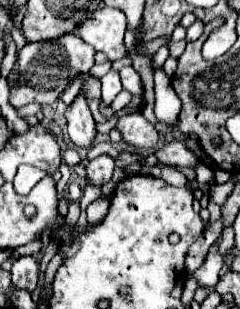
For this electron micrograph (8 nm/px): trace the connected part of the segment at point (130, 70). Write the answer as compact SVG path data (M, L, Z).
M133 66L123 67L119 71L121 83L123 89L130 92L132 95L142 96L144 93L143 84L141 78Z

